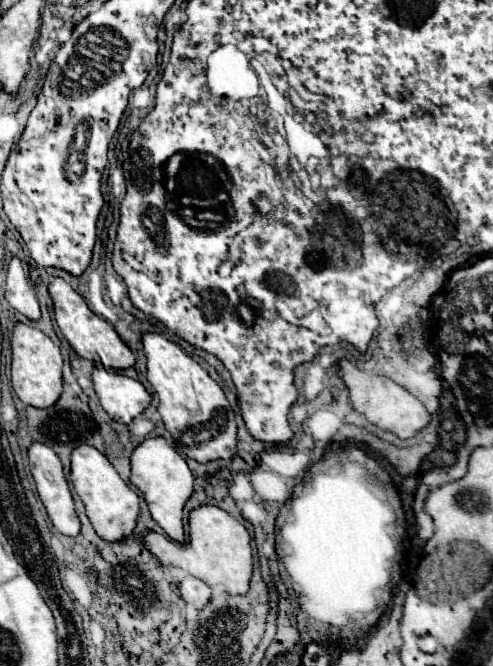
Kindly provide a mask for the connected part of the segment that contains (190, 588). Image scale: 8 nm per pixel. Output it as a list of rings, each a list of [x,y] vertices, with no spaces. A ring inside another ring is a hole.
[[[185,577],[185,581],[179,583],[179,595],[185,603],[193,605],[195,609],[203,609],[209,599],[211,599],[211,587],[207,587],[203,581],[195,579],[195,577]]]

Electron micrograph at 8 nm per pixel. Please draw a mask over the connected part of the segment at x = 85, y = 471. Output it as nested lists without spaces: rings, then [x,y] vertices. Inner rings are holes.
[[[79,445],[71,455],[71,483],[79,493],[87,517],[99,537],[107,541],[121,541],[135,529],[139,517],[139,495],[119,477],[117,469],[91,445]]]

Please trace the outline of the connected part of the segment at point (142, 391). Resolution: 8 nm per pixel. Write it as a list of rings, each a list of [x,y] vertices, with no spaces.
[[[95,367],[93,383],[99,403],[109,413],[109,417],[119,423],[129,423],[141,415],[153,399],[153,395],[139,381],[109,373],[103,367]]]

